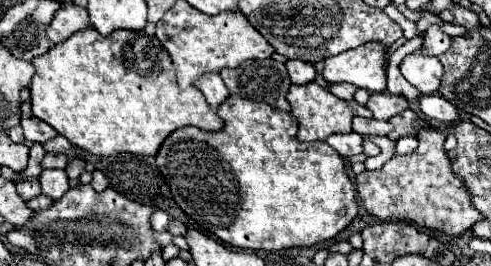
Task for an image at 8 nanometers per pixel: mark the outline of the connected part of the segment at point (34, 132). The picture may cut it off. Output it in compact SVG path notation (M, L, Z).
M29 88L21 90L21 126L23 126L23 134L27 140L31 142L47 142L53 136L57 136L55 128L51 128L49 124L45 124L43 120L35 118L31 112L31 98L29 98Z

